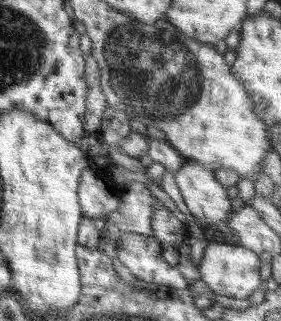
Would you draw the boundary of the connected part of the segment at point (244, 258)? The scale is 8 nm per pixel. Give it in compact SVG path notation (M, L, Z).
M219 242L209 243L201 266L198 268L200 279L209 287L209 290L212 290L218 296L245 300L264 284L260 274L261 259L258 256L245 247Z

